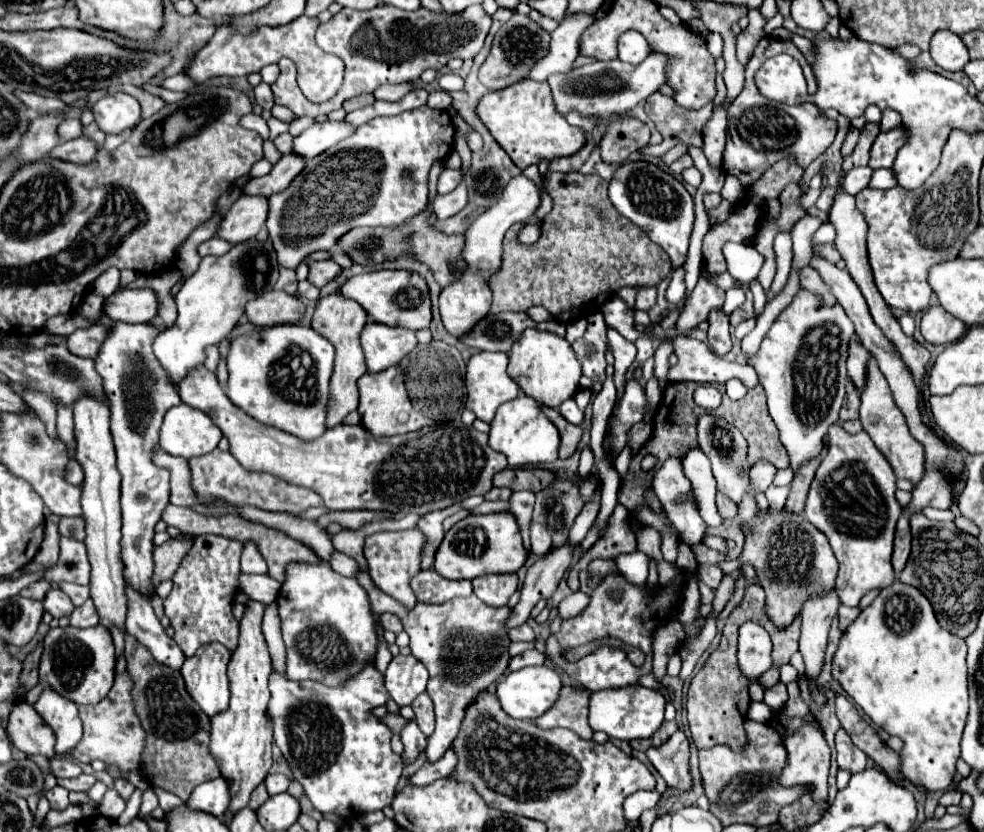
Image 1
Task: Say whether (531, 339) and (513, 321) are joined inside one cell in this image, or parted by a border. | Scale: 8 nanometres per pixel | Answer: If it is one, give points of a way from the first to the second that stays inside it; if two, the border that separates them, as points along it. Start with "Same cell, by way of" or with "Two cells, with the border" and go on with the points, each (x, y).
Two cells, with the border (507, 353), (512, 349), (514, 342), (519, 340), (522, 332), (525, 332), (528, 328), (553, 332), (555, 335), (564, 337)

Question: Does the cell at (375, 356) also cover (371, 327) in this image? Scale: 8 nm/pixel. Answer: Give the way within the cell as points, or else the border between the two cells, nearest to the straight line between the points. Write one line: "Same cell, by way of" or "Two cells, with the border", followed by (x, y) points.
Same cell, by way of (373, 343)

